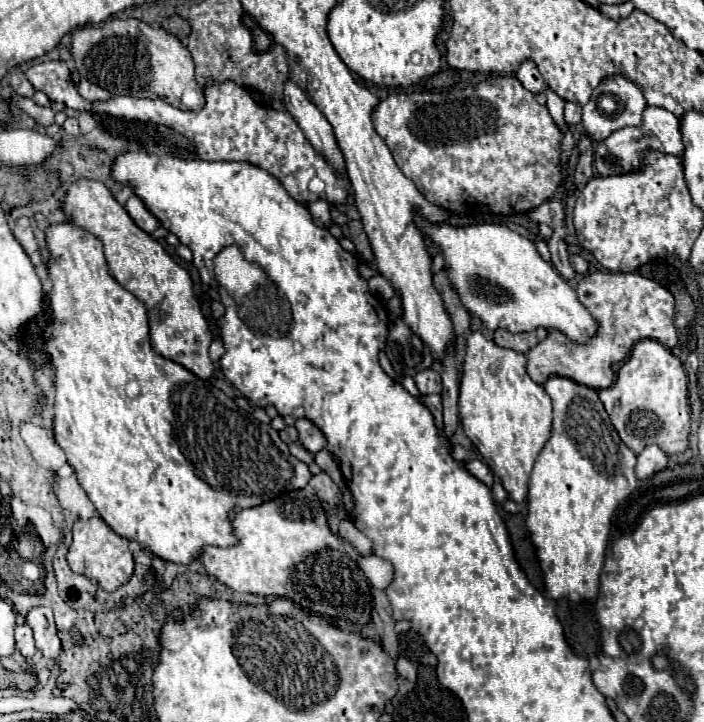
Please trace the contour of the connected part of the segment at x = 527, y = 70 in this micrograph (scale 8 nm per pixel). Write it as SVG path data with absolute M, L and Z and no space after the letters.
M526 59L520 63L516 77L522 81L522 85L526 85L526 89L530 89L532 93L542 93L546 89L546 83L536 67L536 63L532 59Z

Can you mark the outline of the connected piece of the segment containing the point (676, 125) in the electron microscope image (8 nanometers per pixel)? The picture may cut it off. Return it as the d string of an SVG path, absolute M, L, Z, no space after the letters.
M646 107L642 125L618 129L608 139L604 139L596 145L594 165L596 165L600 175L628 173L628 171L634 171L634 169L642 167L640 165L642 163L642 153L646 149L654 149L654 151L662 151L662 153L670 153L670 155L680 155L684 151L682 133L680 133L680 119L674 113L670 113L662 107Z

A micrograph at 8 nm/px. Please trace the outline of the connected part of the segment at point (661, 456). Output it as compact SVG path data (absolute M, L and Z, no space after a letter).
M648 445L642 453L638 453L638 463L636 463L636 477L638 479L648 479L654 473L662 471L668 465L666 453L658 445Z

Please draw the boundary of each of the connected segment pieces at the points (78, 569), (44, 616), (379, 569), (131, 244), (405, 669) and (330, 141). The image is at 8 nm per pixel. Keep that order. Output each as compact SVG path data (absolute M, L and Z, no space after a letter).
M102 519L76 521L72 527L72 545L68 549L68 565L74 573L96 581L104 591L116 591L130 581L134 571L134 557L128 549L128 541L116 535Z
M36 607L26 615L26 623L34 631L36 647L42 651L44 657L56 659L60 654L60 637L54 625L54 615L50 607Z
M358 555L358 563L360 569L364 571L364 575L368 577L368 581L376 587L376 589L386 589L392 581L394 569L392 563L376 557L376 555Z
M74 181L66 191L62 211L70 217L74 225L90 231L102 241L110 275L146 305L152 349L166 359L178 361L198 377L212 379L216 373L216 367L208 357L212 333L200 311L198 301L194 299L192 279L188 271L172 261L164 247L132 221L124 205L114 199L110 189L102 181Z
M400 657L400 659L398 659L396 669L398 669L398 673L400 673L404 679L416 681L416 667L414 667L406 657Z
M292 81L286 83L284 89L284 103L288 113L298 121L300 129L304 131L306 139L314 145L314 149L324 155L328 165L338 173L344 175L344 155L336 143L332 125L326 121L326 117L318 111L318 107L306 97L306 93L294 85Z

